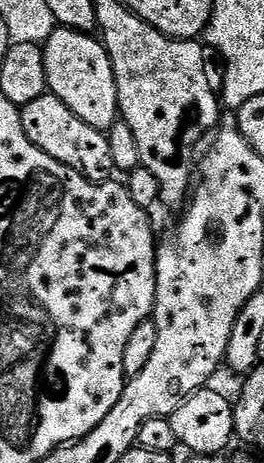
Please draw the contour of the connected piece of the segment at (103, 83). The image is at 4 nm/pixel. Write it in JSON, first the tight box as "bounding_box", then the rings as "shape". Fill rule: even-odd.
{"bounding_box":[42,27,120,132],"shape":[[[56,27],[55,33],[42,45],[45,74],[50,95],[55,96],[77,118],[89,122],[99,132],[107,132],[120,119],[119,99],[113,66],[106,48],[94,35]]]}

